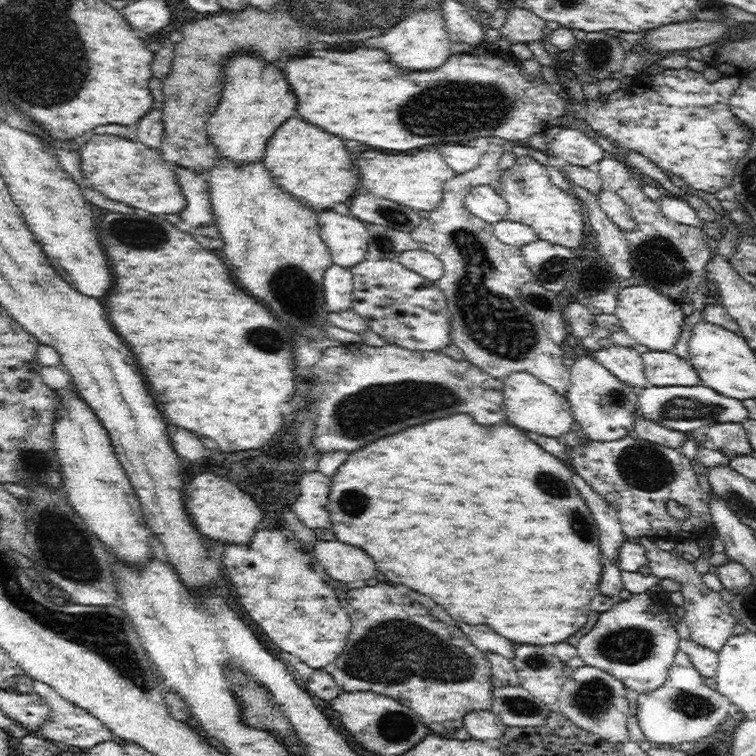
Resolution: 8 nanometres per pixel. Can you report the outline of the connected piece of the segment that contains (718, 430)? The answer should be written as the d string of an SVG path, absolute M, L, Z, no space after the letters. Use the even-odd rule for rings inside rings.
M725 423L713 425L705 429L705 432L708 436L708 444L728 458L747 456L753 452L743 424Z

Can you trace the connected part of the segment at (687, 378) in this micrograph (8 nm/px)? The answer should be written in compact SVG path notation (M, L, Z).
M664 351L641 353L648 385L696 386L701 383L696 369L688 359Z

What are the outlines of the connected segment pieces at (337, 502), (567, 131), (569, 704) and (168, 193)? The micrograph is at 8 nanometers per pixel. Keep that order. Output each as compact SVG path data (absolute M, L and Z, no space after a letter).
M454 414L454 416L450 416L450 418L438 418L438 420L432 420L432 422L426 422L426 424L410 426L410 428L398 432L398 434L390 434L390 436L386 436L386 438L380 438L380 440L376 440L376 442L372 442L372 444L368 444L368 446L364 446L364 448L360 448L360 450L356 450L356 452L352 452L352 454L348 456L348 460L346 460L346 462L338 468L336 474L331 477L327 509L331 514L331 526L336 534L337 540L364 548L364 550L376 560L378 570L380 570L382 574L386 574L386 578L388 578L390 582L406 584L406 586L410 586L410 588L414 588L414 590L420 590L422 594L426 594L426 596L430 596L434 602L438 602L438 604L440 604L454 620L458 620L458 622L462 620L462 622L468 622L468 624L488 624L490 628L494 628L498 634L502 634L502 636L508 638L508 640L514 640L514 642L520 642L520 644L552 647L554 644L558 644L558 642L564 642L568 636L572 636L574 632L578 632L578 630L586 624L586 618L588 618L588 614L590 614L590 602L592 602L594 596L598 596L598 594L601 593L598 590L598 586L600 586L602 564L604 564L604 562L602 562L602 556L600 556L600 534L598 534L598 526L596 526L596 522L594 522L592 512L590 512L588 506L586 506L586 501L580 496L580 492L576 490L576 485L572 482L572 478L573 472L571 468L568 468L568 464L558 460L556 456L548 454L546 450L542 450L534 440L530 440L530 438L524 434L524 430L520 430L520 428L516 428L516 426L480 426L480 424L474 422L474 418L472 418L470 414Z
M561 128L550 146L550 154L558 163L594 167L605 155L604 150L592 137L579 128Z
M584 665L572 670L572 674L567 678L558 695L554 708L560 710L576 726L592 731L611 743L625 744L628 738L626 719L629 714L629 703L625 697L626 689L622 681L618 681L604 670Z
M94 136L82 148L82 170L84 176L102 184L106 198L126 202L134 208L148 210L152 214L178 214L186 208L186 198L176 182L176 166L164 162L160 154L146 144L118 138L118 136Z

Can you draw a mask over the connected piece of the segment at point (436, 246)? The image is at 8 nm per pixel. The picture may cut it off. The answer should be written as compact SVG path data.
M490 146L481 155L475 169L455 175L454 178L446 181L442 188L443 196L440 204L430 211L428 218L421 220L411 235L416 241L417 248L435 254L442 261L443 275L435 283L444 293L451 314L449 322L451 342L463 350L465 358L492 377L501 380L510 376L510 373L528 371L538 380L551 386L558 394L568 398L569 369L562 362L562 357L567 351L549 337L544 325L528 313L519 297L519 288L525 282L533 280L532 271L526 264L521 247L503 243L493 233L492 224L474 216L465 207L465 196L474 186L495 185L499 182L503 174L503 170L498 167L502 154L503 147Z

